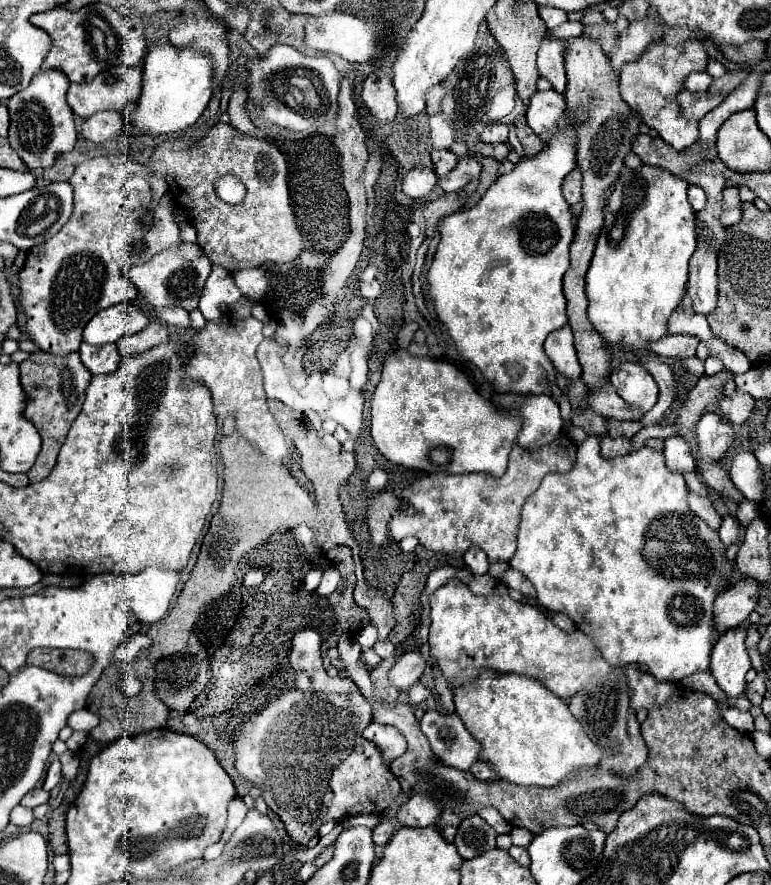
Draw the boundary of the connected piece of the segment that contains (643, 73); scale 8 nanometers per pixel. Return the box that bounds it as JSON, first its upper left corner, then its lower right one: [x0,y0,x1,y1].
[620,41,708,151]

